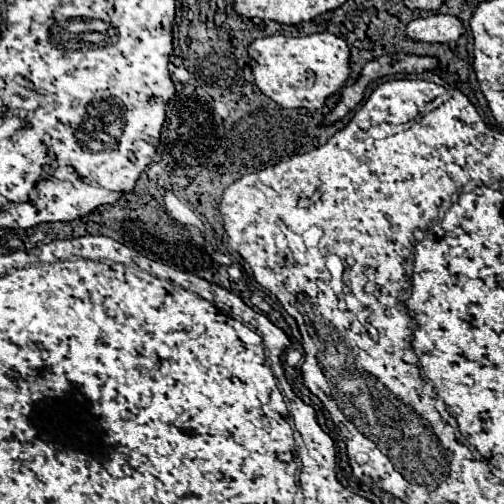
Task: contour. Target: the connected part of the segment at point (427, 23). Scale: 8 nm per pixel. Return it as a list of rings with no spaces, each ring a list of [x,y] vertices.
[[[432,14],[426,18],[416,18],[406,26],[406,36],[416,42],[452,42],[464,34],[464,26],[456,16]]]

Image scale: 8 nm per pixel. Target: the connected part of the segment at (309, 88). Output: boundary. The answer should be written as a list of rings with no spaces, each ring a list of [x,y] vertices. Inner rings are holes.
[[[334,34],[310,36],[266,36],[256,38],[248,46],[250,66],[258,90],[284,108],[318,110],[350,76],[350,50],[346,42]]]

